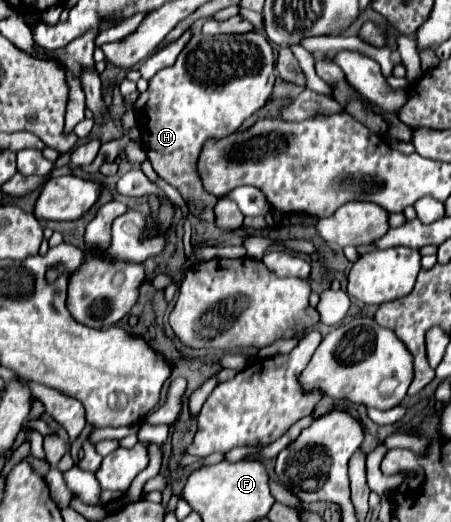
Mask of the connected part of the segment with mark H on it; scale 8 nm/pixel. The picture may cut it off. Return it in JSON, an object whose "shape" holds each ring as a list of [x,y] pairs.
{"shape":[[[196,32],[184,50],[180,52],[174,66],[158,72],[144,94],[140,94],[134,104],[140,138],[146,150],[148,160],[156,174],[178,188],[182,198],[188,204],[188,210],[204,222],[214,218],[214,206],[218,202],[216,196],[210,196],[202,184],[198,184],[198,176],[194,176],[194,160],[198,158],[198,148],[208,138],[226,138],[234,134],[246,118],[250,118],[256,110],[260,110],[272,94],[274,86],[274,52],[272,44],[266,40],[262,32],[246,32],[246,34],[220,34],[220,36],[204,36]]]}

